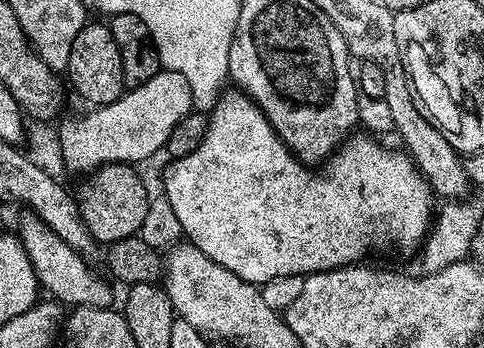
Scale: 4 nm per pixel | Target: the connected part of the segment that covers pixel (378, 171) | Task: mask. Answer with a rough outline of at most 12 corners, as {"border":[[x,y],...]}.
{"border":[[221,94],[163,176],[183,238],[243,281],[412,251],[415,161],[356,133],[311,175]]}

